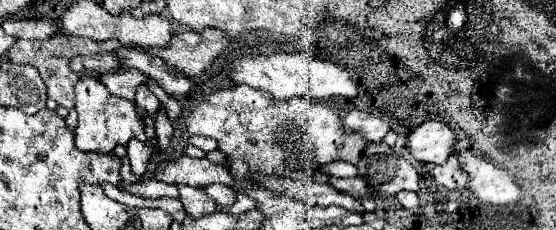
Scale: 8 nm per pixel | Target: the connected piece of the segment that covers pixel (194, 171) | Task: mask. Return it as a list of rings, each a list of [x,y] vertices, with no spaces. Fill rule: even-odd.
[[[183,155],[177,161],[169,161],[165,169],[159,165],[159,173],[155,179],[163,183],[175,183],[175,185],[191,185],[191,187],[207,187],[213,183],[223,183],[235,191],[233,175],[225,165],[211,163],[209,159],[191,159]]]

